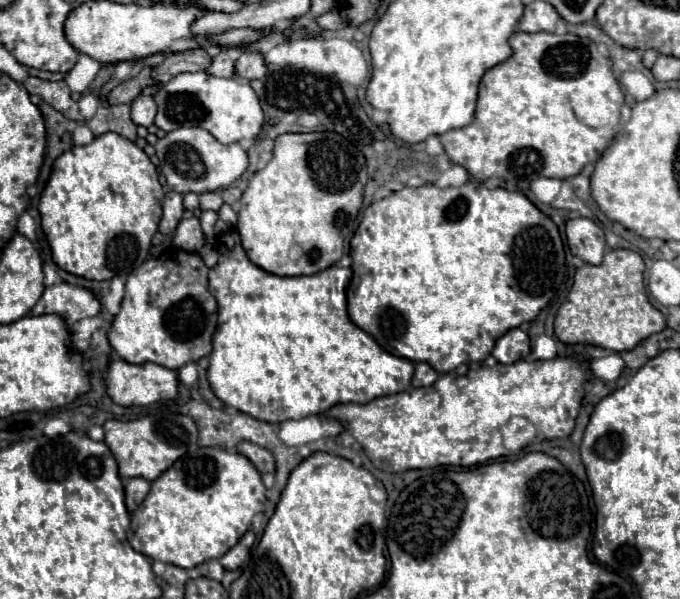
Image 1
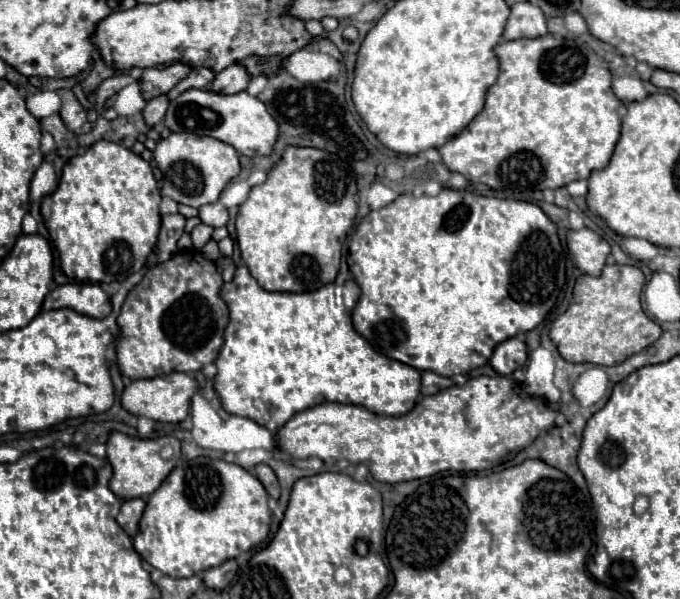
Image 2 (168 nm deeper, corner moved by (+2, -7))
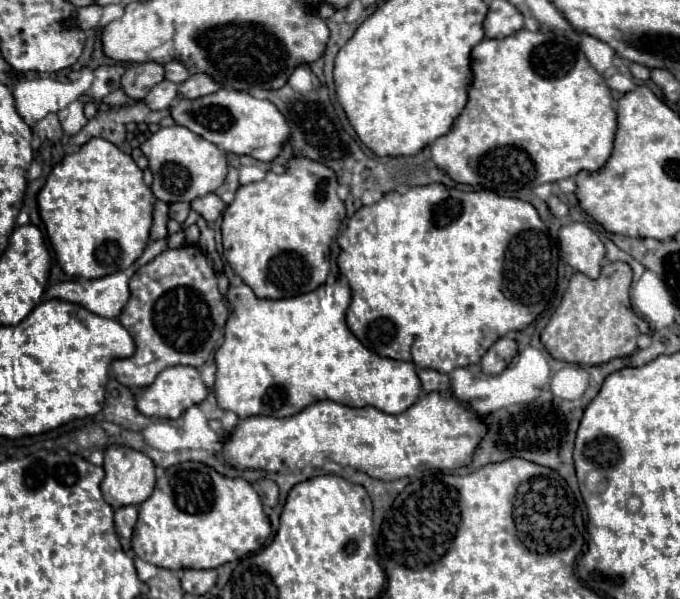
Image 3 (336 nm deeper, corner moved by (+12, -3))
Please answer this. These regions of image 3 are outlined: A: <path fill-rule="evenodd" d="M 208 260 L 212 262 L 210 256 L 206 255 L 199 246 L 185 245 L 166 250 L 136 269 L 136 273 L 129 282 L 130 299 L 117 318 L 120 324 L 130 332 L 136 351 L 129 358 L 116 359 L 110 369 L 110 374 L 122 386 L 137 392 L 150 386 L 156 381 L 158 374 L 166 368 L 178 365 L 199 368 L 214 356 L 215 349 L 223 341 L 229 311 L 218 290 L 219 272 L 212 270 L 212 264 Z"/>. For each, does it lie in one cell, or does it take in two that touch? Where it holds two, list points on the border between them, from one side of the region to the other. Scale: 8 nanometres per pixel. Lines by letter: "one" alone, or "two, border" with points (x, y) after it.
A: one

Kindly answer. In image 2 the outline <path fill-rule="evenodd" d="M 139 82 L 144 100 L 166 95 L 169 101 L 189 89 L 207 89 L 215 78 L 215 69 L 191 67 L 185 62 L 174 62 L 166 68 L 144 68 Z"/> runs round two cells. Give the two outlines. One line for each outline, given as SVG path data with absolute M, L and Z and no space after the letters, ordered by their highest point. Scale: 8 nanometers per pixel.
M174 62L166 68L144 68L139 82L144 100L152 100L155 96L165 95L174 89L192 70L191 65L185 62Z
M192 67L190 74L186 75L186 78L183 78L178 82L177 86L174 86L173 90L170 90L166 95L169 98L169 101L175 100L179 94L185 92L189 89L207 89L212 80L215 78L215 69L210 69L207 67Z

